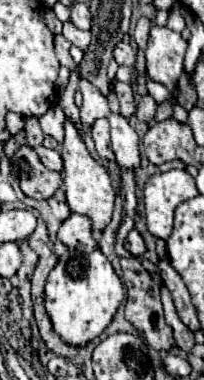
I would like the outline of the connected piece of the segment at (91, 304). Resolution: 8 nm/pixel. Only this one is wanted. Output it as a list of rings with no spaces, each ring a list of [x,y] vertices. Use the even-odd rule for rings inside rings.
[[[100,249],[88,255],[74,251],[62,257],[46,281],[46,311],[54,331],[68,345],[86,345],[98,337],[112,321],[122,299],[124,285]]]

